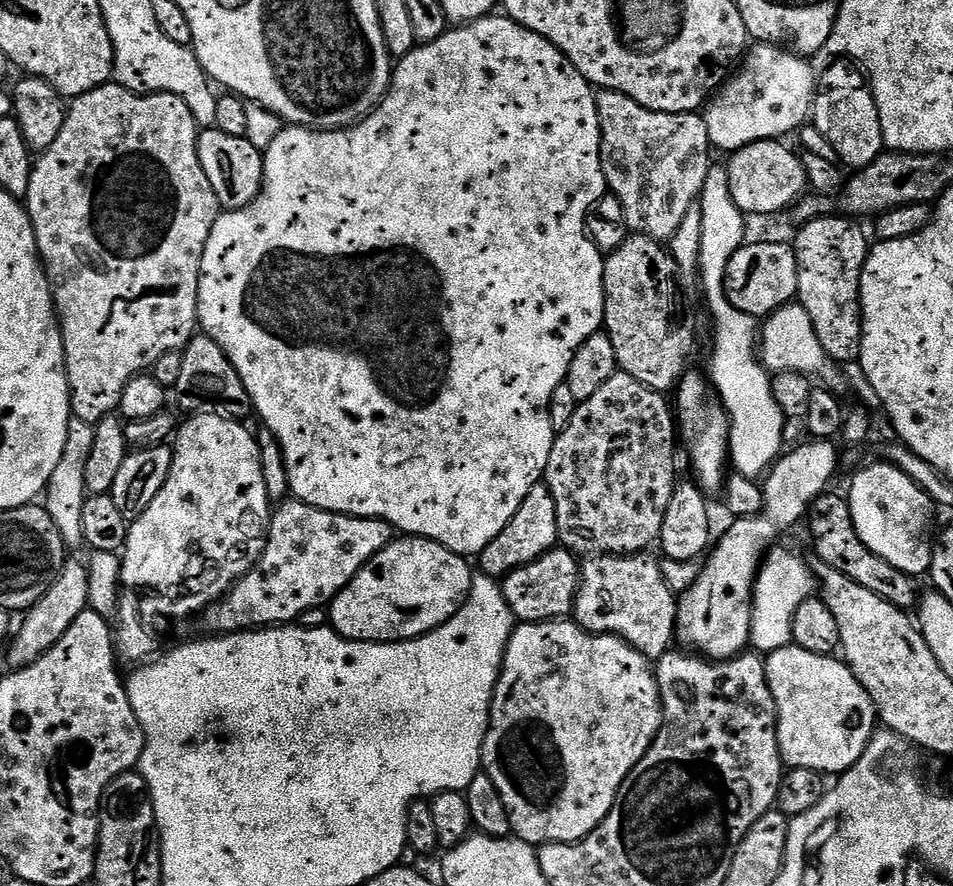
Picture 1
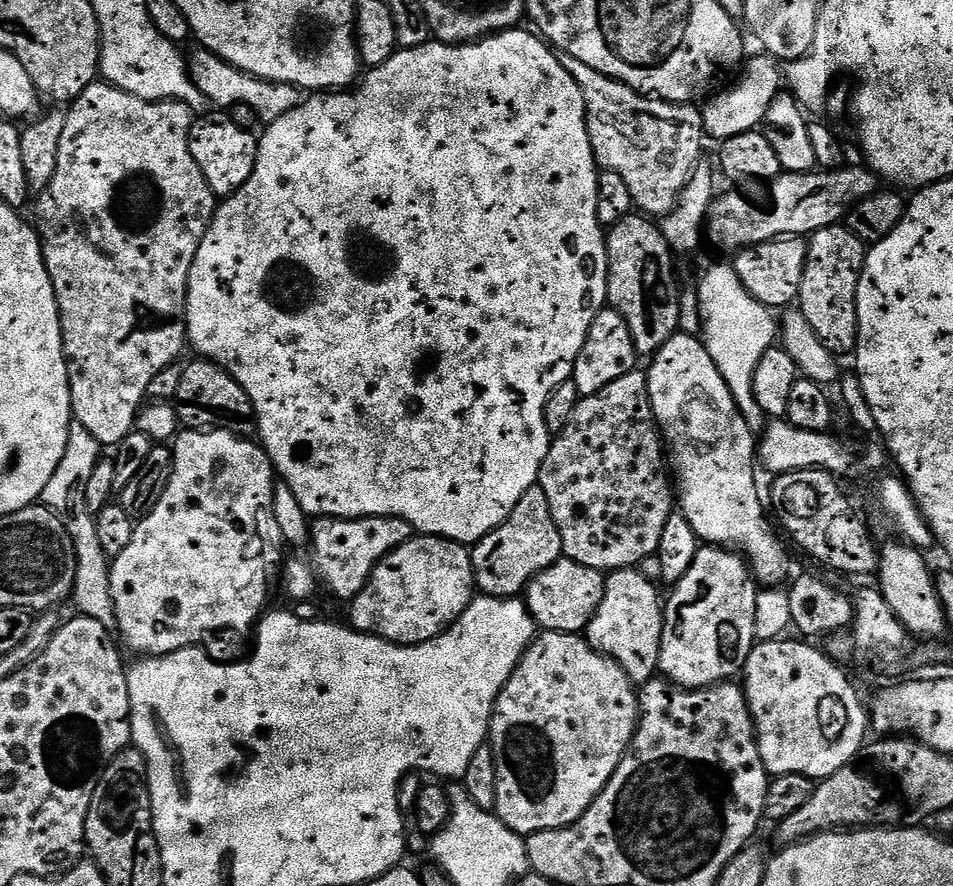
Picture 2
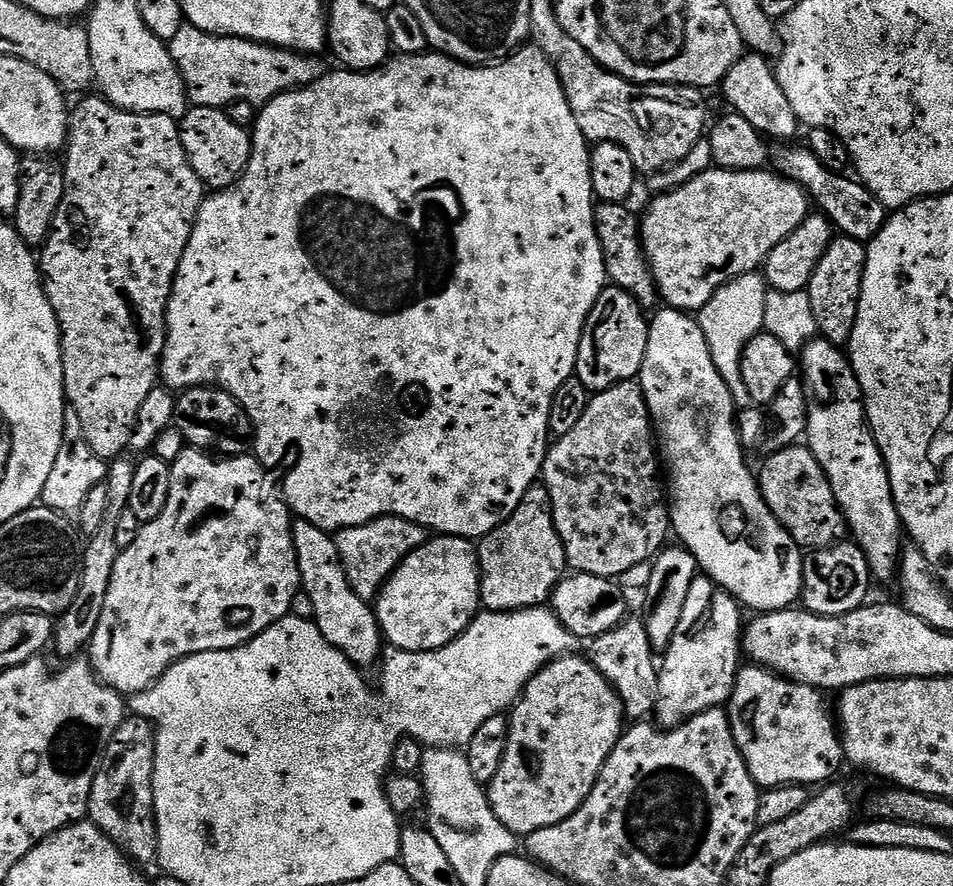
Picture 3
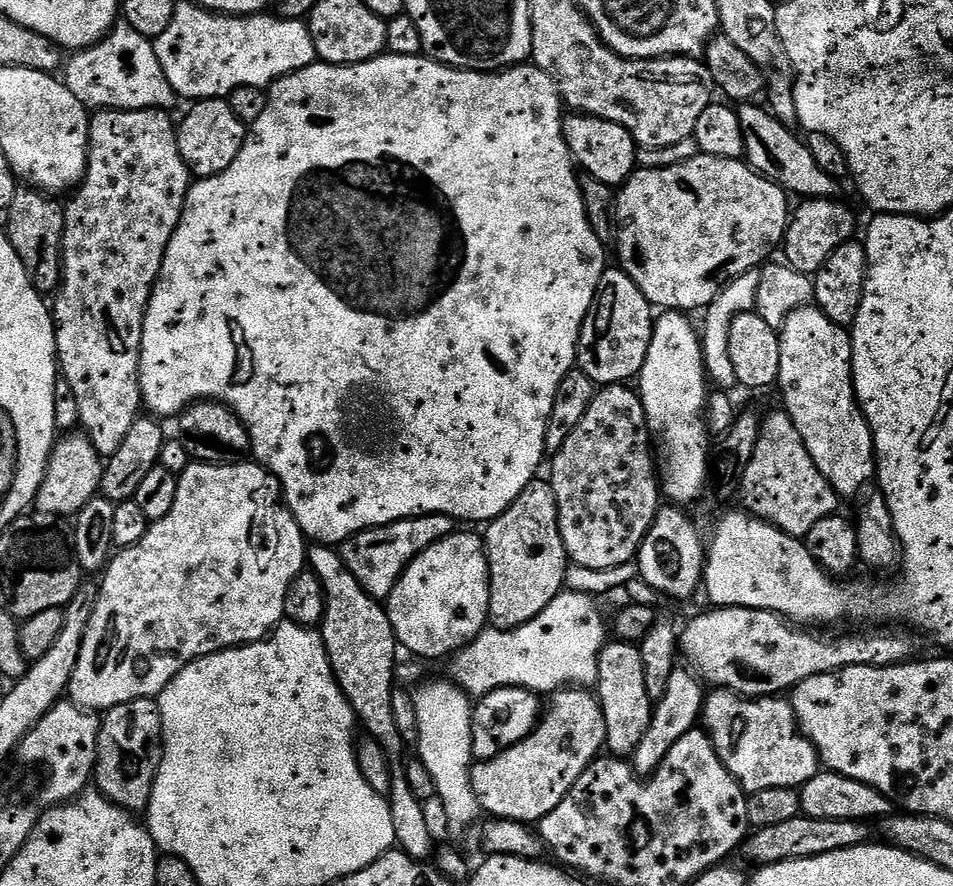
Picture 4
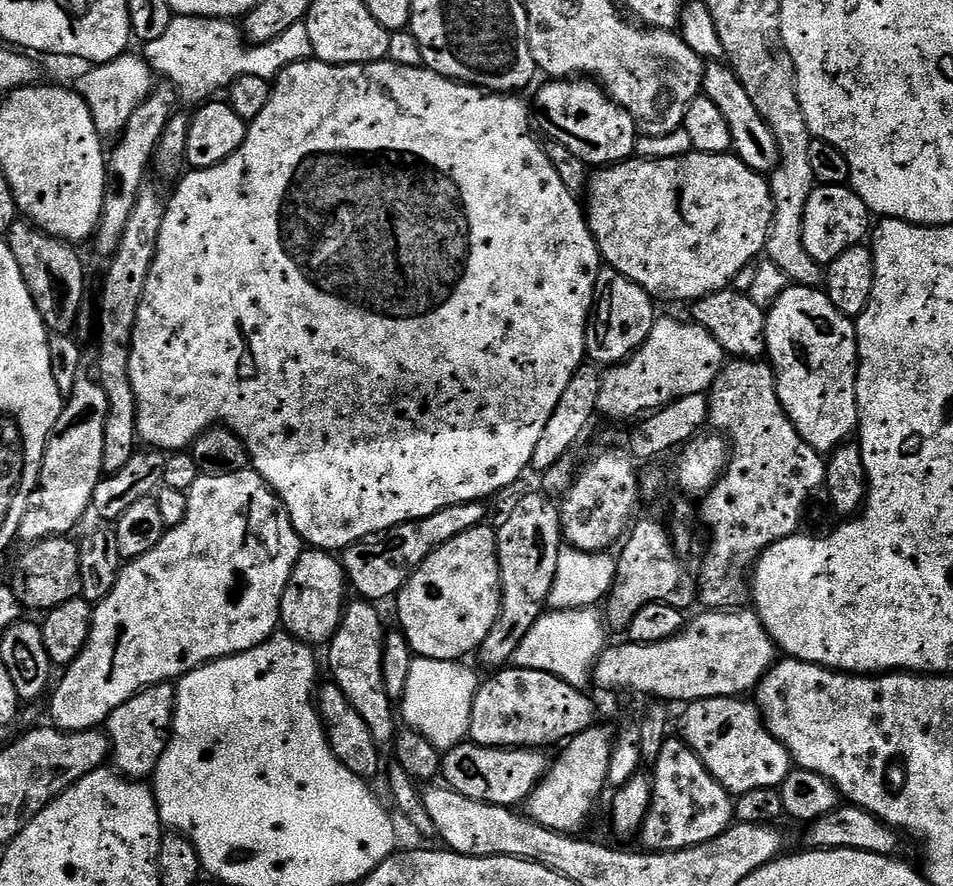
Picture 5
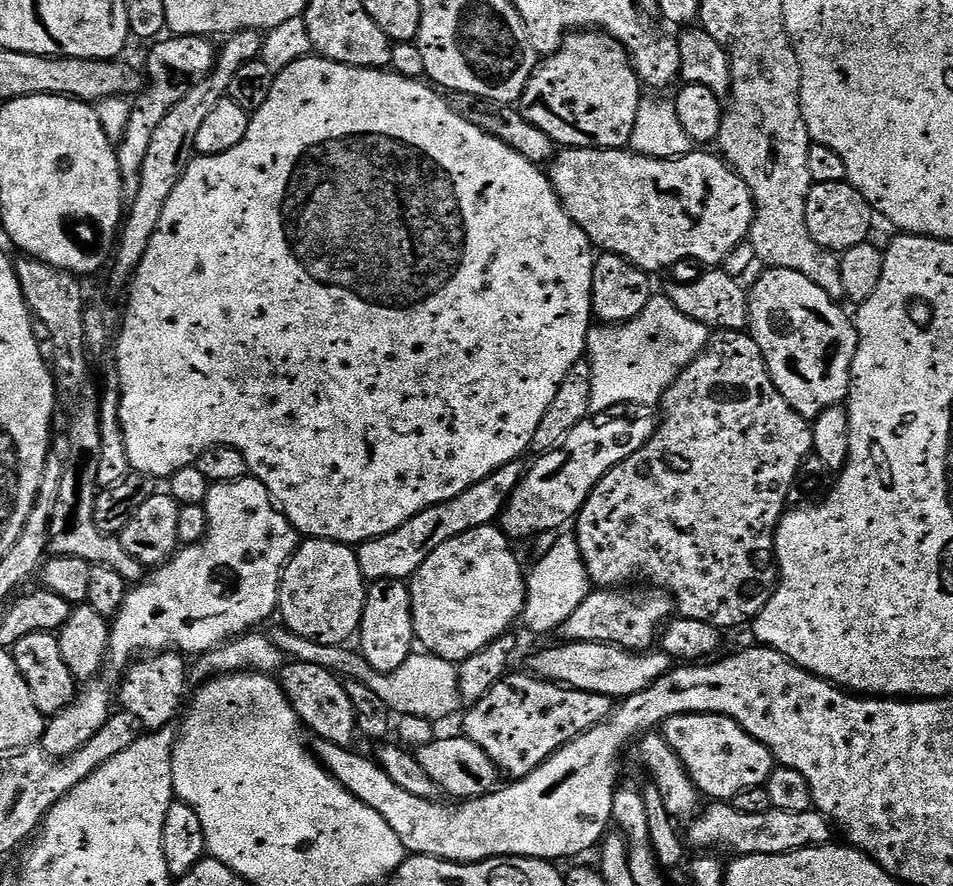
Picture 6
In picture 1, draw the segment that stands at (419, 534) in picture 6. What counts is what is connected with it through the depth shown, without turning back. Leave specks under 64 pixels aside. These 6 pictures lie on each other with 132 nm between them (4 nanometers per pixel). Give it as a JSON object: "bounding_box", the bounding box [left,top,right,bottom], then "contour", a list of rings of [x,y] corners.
{"bounding_box":[198,498,394,634],"contour":[[[295,498],[285,499],[283,502],[275,505],[272,513],[272,521],[268,523],[268,541],[264,547],[264,552],[258,558],[258,562],[253,568],[243,576],[241,580],[236,581],[232,585],[232,589],[221,596],[219,600],[208,605],[203,612],[199,613],[198,620],[205,628],[208,634],[227,634],[229,632],[247,632],[258,628],[270,628],[273,626],[288,626],[293,622],[299,621],[300,615],[304,611],[311,608],[324,608],[331,605],[332,599],[352,581],[358,574],[358,570],[362,570],[362,566],[366,566],[366,562],[370,562],[370,558],[374,558],[374,554],[378,554],[386,545],[392,543],[394,539],[394,529],[391,524],[387,524],[385,520],[377,520],[375,516],[343,516],[341,512],[327,512],[321,508],[310,506],[306,502]]]}

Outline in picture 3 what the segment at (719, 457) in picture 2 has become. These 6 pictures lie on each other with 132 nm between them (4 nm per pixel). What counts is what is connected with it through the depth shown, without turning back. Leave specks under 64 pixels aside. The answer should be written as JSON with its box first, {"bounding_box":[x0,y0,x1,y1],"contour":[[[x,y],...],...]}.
{"bounding_box":[638,306,805,614],"contour":[[[667,306],[661,307],[659,311],[657,311],[651,317],[649,326],[648,326],[648,345],[646,346],[646,358],[642,362],[642,370],[640,371],[640,375],[638,377],[638,383],[640,389],[644,391],[644,397],[646,398],[646,402],[648,403],[648,413],[652,416],[652,427],[654,429],[655,435],[658,437],[658,452],[659,455],[662,457],[662,464],[663,467],[666,469],[667,475],[668,472],[672,475],[672,484],[670,480],[670,528],[673,533],[676,532],[680,535],[679,541],[687,548],[688,551],[695,556],[698,564],[699,564],[699,571],[703,573],[703,575],[709,576],[712,581],[720,588],[725,588],[727,592],[733,596],[733,598],[738,601],[745,609],[753,608],[751,611],[753,613],[759,614],[761,612],[777,612],[778,610],[782,610],[783,608],[790,608],[793,607],[801,599],[803,590],[804,590],[804,558],[805,553],[802,551],[799,544],[794,542],[794,538],[786,531],[782,525],[778,522],[778,518],[775,514],[770,510],[770,506],[766,506],[766,502],[764,501],[764,495],[760,492],[760,486],[757,480],[757,477],[754,475],[753,469],[752,472],[748,469],[748,460],[744,455],[746,455],[746,449],[743,444],[740,442],[740,425],[738,423],[738,401],[728,388],[728,383],[722,378],[722,374],[718,370],[718,366],[714,366],[714,358],[710,354],[710,346],[706,342],[706,334],[702,334],[702,330],[700,329],[700,321],[697,319],[695,315],[682,312],[679,308],[669,308]]]}

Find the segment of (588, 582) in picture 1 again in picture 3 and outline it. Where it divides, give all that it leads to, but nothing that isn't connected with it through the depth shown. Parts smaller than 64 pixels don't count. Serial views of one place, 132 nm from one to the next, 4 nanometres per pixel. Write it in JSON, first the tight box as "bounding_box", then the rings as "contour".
{"bounding_box":[587,618,658,722],"contour":[[[625,618],[614,630],[597,636],[591,641],[587,659],[607,678],[608,683],[624,704],[624,715],[629,721],[640,722],[651,717],[658,702],[658,667],[657,653],[652,651],[647,626],[643,619]]]}

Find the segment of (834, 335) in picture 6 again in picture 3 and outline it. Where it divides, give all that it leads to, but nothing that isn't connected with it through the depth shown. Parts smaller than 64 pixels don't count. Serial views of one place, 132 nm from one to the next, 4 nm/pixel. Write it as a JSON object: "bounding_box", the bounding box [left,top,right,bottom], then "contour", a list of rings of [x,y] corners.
{"bounding_box":[798,338,902,581],"contour":[[[815,338],[809,341],[799,353],[798,368],[802,373],[804,388],[808,391],[808,398],[811,401],[808,406],[806,447],[812,451],[814,458],[818,458],[818,466],[822,466],[830,482],[830,490],[834,490],[834,498],[844,515],[847,531],[854,543],[866,554],[866,562],[872,571],[873,581],[895,581],[900,567],[902,525],[890,486],[888,464],[882,458],[882,450],[871,428],[868,427],[864,415],[864,395],[852,369],[852,362],[848,359],[843,347],[823,338]]]}

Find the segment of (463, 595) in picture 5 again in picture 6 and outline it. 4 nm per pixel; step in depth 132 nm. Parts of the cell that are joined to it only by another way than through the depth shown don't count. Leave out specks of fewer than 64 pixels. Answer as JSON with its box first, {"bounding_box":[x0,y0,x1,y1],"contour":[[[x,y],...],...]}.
{"bounding_box":[410,524,527,662],"contour":[[[496,524],[478,526],[442,542],[426,562],[410,578],[412,590],[412,617],[419,647],[425,653],[440,656],[443,660],[459,662],[480,652],[491,640],[505,635],[512,623],[519,621],[527,598],[526,572],[520,569],[513,541],[505,536]]]}

